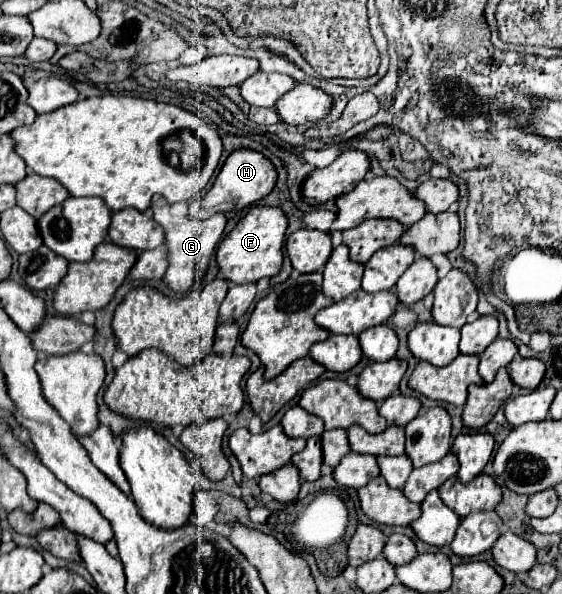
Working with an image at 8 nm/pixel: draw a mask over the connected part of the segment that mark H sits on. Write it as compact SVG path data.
M240 147L228 155L224 161L214 185L200 201L200 219L206 219L214 213L226 213L232 209L244 209L248 205L258 203L262 197L266 197L276 185L276 169L268 157L264 157L258 151Z

